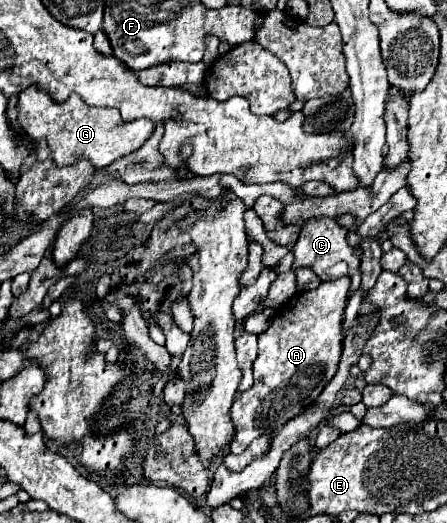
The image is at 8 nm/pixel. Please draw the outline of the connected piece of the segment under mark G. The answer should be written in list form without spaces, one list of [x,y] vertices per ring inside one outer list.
[[[30,85],[18,95],[16,111],[20,127],[28,133],[28,137],[32,137],[32,141],[46,139],[58,167],[74,165],[78,161],[90,161],[98,169],[108,167],[116,159],[140,149],[142,143],[154,133],[154,125],[150,125],[150,121],[136,119],[126,123],[122,121],[118,109],[92,107],[78,95],[70,95],[66,103],[56,103],[50,93],[36,85]]]

